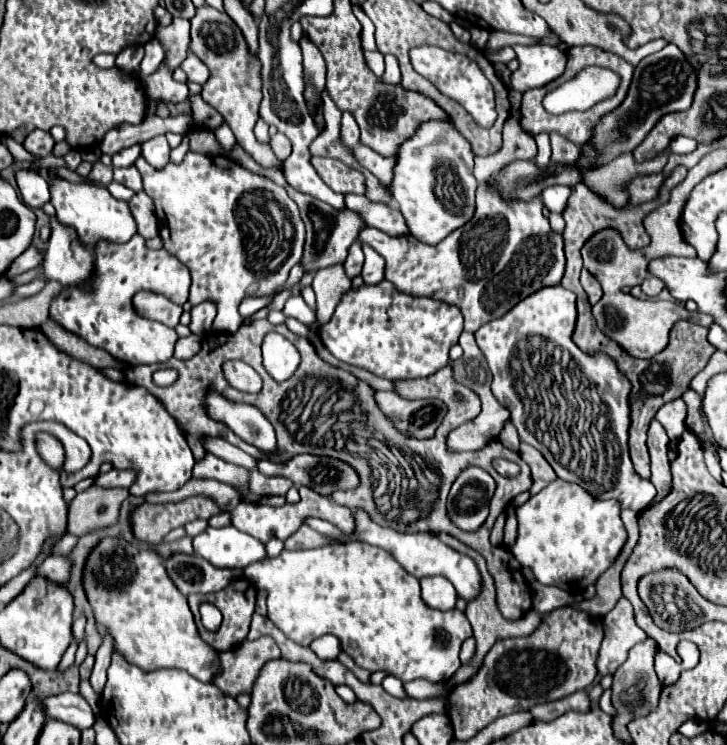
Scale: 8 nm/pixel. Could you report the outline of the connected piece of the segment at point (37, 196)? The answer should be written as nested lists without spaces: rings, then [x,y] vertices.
[[[22,169],[16,173],[16,183],[18,183],[22,199],[28,207],[42,207],[44,203],[50,201],[48,181],[40,173]]]

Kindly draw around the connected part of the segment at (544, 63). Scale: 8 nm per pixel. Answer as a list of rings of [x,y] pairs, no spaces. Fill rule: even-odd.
[[[514,45],[520,69],[510,75],[514,91],[524,93],[528,87],[542,87],[564,73],[566,53],[552,45]]]

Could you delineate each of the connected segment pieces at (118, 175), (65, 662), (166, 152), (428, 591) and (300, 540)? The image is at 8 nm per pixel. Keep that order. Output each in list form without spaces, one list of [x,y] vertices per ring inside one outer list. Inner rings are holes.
[[[132,165],[132,167],[126,167],[126,169],[114,169],[114,181],[134,189],[136,193],[142,191],[142,177],[138,173],[138,169]]]
[[[73,641],[64,655],[62,656],[62,659],[58,665],[58,670],[64,671],[66,670],[70,665],[74,663],[75,660],[75,653],[78,649],[79,643],[76,641]]]
[[[164,135],[154,137],[150,141],[142,143],[142,157],[154,165],[154,167],[164,167],[170,161],[170,145]]]
[[[440,575],[424,577],[420,579],[420,585],[422,585],[422,599],[428,607],[438,611],[450,611],[456,607],[456,591],[448,579]]]
[[[302,525],[296,533],[292,533],[284,541],[284,549],[312,549],[312,547],[322,547],[322,545],[328,545],[328,539],[316,533],[308,525]]]

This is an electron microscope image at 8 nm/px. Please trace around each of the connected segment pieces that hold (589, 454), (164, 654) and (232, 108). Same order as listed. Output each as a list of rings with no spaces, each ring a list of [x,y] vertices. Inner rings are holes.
[[[556,285],[540,289],[506,315],[488,321],[488,325],[482,325],[474,337],[494,375],[492,393],[510,411],[510,419],[516,425],[520,439],[536,447],[560,479],[578,483],[596,499],[616,499],[624,509],[642,511],[656,497],[656,487],[636,475],[628,457],[630,381],[606,353],[586,353],[578,349],[572,341],[574,327],[576,295],[562,285]],[[562,349],[568,349],[572,355],[572,361],[568,363],[572,363],[572,371],[576,371],[576,391],[570,389],[574,387],[574,381],[570,385],[564,379],[568,367],[564,367]]]
[[[104,539],[88,557],[86,573],[84,573],[84,589],[88,595],[90,605],[94,607],[96,623],[100,625],[102,633],[110,633],[116,641],[116,651],[120,651],[130,663],[138,665],[144,671],[154,669],[182,669],[192,677],[200,679],[202,683],[212,683],[216,675],[222,673],[218,651],[210,647],[198,635],[198,627],[194,623],[192,611],[188,607],[186,597],[172,585],[164,561],[152,549],[142,545],[132,545],[118,539]]]
[[[204,5],[196,11],[196,15],[190,19],[190,23],[192,23],[190,47],[192,47],[194,55],[210,69],[210,79],[202,87],[202,99],[224,117],[224,121],[234,131],[236,141],[248,153],[254,155],[256,145],[262,147],[252,133],[254,123],[258,119],[258,105],[262,99],[260,61],[256,59],[256,55],[252,57],[248,53],[248,45],[240,33],[240,29],[236,29],[236,23],[232,23],[232,19],[226,13],[220,13],[218,9]]]

